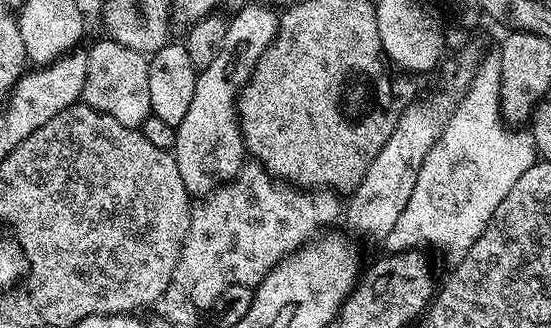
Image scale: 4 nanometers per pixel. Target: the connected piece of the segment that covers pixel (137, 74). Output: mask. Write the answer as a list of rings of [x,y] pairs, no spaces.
[[[101,40],[94,47],[89,47],[88,76],[84,76],[84,88],[81,101],[101,114],[112,116],[112,120],[120,120],[120,124],[141,127],[145,118],[151,117],[148,100],[148,68],[147,55],[132,52],[132,48],[124,48],[124,44]]]

